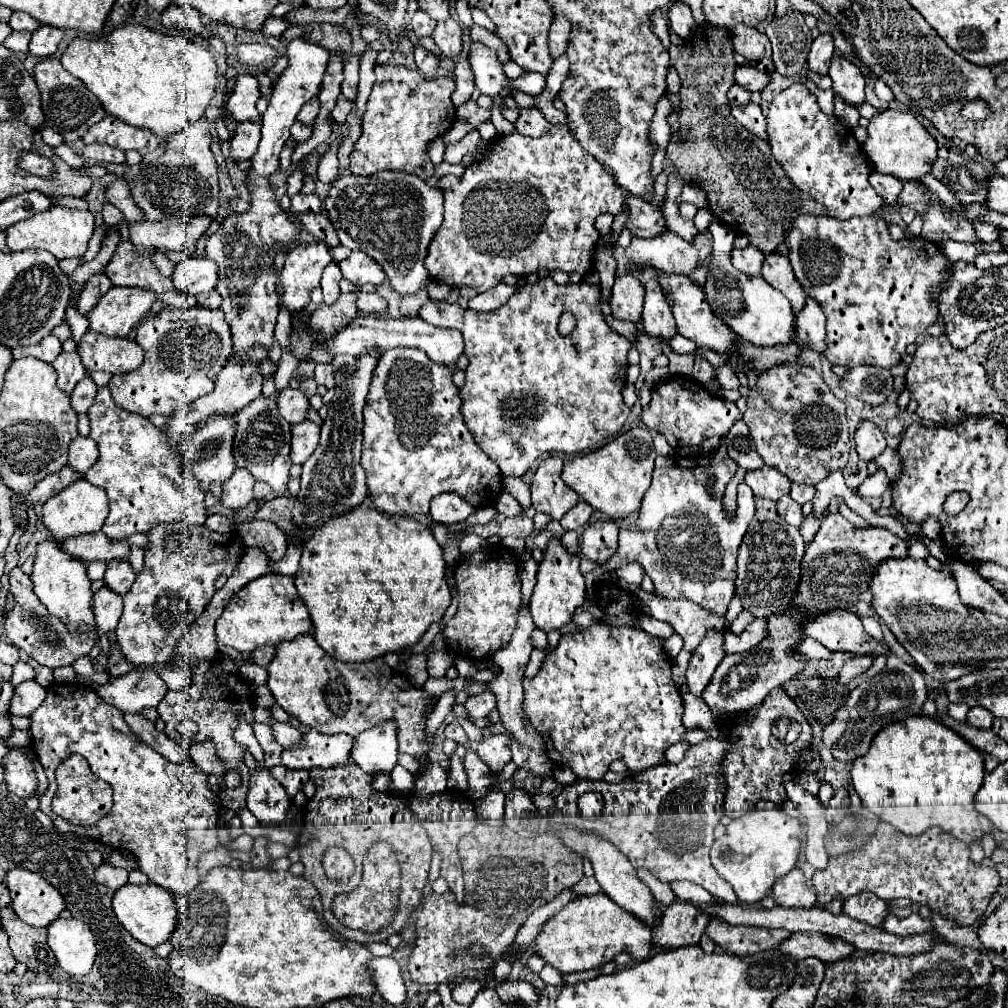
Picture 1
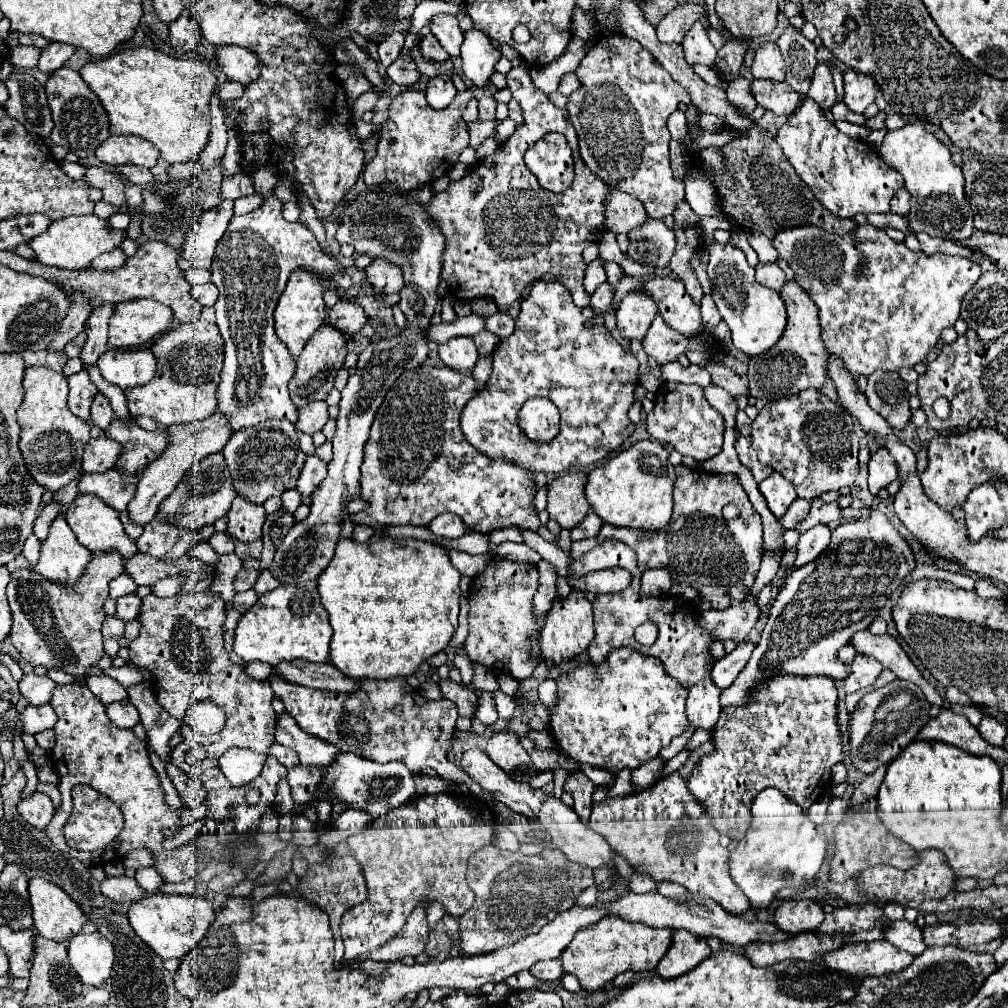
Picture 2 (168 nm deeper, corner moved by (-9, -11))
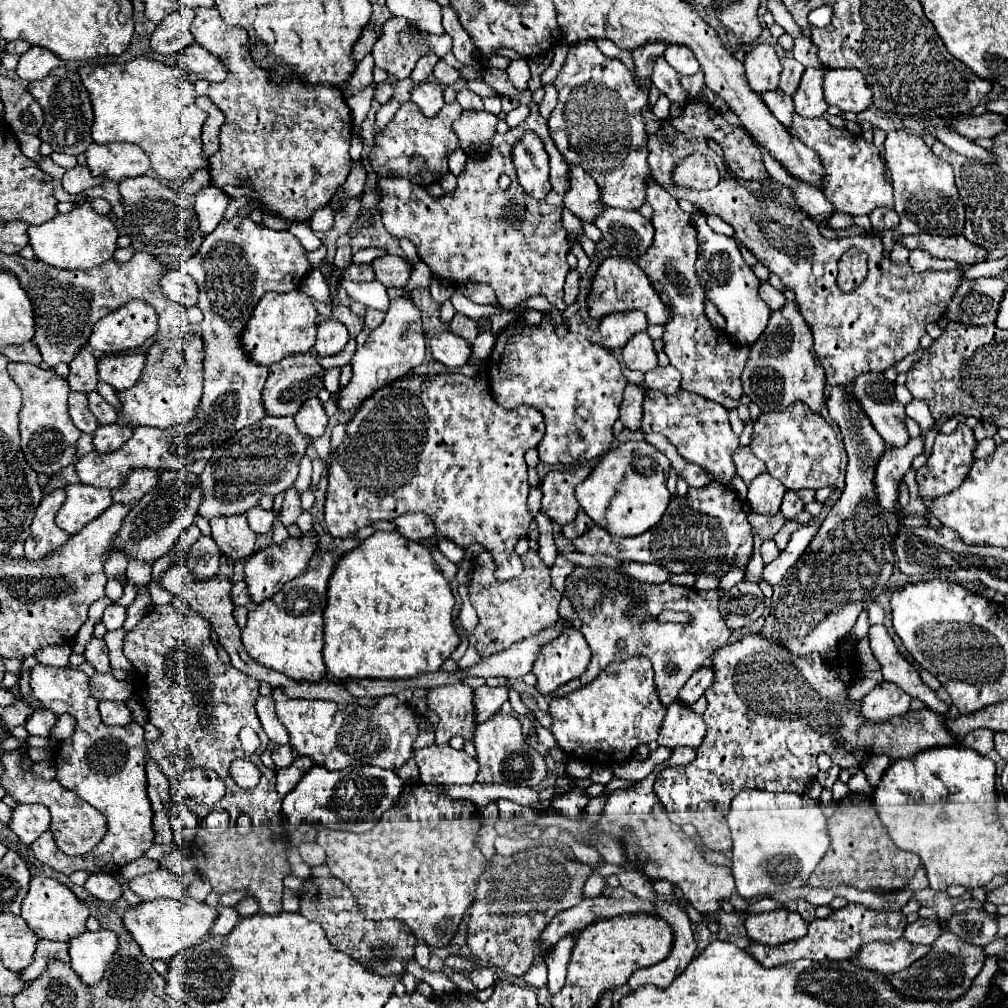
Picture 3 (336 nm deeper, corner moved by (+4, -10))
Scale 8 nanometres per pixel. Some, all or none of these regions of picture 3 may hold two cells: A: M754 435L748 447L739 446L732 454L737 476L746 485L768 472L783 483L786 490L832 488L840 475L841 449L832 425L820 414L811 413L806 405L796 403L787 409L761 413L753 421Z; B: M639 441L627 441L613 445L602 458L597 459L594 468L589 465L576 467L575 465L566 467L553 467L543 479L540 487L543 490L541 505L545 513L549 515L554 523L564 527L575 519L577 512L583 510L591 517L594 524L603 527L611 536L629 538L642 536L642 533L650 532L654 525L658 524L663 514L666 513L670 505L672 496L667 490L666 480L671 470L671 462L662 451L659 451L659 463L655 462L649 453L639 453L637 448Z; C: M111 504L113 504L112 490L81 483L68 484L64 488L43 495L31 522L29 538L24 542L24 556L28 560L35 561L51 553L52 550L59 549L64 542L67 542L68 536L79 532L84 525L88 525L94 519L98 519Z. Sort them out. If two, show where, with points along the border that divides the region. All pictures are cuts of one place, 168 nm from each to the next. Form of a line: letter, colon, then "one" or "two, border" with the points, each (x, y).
A: two, border (748, 445), (750, 450), (765, 465), (767, 471)
B: two, border (592, 468), (586, 477), (574, 488), (576, 500), (581, 508)
C: two, border (64, 488), (65, 499), (56, 512), (55, 523), (69, 535)

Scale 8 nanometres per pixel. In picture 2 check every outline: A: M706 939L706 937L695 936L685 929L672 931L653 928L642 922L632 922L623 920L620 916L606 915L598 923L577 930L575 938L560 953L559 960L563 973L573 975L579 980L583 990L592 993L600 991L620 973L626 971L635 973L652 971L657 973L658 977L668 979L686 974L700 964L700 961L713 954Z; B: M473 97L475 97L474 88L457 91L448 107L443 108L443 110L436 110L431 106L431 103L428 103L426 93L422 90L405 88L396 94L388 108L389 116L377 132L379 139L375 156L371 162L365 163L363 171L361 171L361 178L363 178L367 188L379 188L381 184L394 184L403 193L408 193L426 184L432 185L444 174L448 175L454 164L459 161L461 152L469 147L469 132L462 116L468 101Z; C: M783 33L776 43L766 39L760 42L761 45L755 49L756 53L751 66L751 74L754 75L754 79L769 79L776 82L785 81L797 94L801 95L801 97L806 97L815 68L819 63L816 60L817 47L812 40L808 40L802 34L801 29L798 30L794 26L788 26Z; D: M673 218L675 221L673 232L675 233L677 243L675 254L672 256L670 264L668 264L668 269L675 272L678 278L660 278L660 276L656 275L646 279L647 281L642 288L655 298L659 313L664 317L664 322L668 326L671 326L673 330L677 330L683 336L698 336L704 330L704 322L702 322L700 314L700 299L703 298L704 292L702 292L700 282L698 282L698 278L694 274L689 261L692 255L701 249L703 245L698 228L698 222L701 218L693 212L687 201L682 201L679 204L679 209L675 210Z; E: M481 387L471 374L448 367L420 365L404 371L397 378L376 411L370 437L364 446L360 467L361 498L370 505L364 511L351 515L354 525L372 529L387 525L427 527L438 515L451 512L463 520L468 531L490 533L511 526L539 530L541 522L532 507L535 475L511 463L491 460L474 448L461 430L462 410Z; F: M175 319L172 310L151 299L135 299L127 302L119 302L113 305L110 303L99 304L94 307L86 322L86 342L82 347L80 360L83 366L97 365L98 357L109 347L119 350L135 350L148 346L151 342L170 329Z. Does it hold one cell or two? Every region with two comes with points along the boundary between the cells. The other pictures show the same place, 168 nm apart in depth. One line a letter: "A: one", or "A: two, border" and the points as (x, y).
A: two, border (673, 931), (671, 933), (671, 941), (655, 966), (654, 971)
B: one
C: two, border (775, 43), (783, 57), (785, 80)
D: two, border (678, 276), (685, 286), (685, 290), (699, 303)
E: one
F: two, border (115, 305), (108, 320), (107, 344), (109, 346)

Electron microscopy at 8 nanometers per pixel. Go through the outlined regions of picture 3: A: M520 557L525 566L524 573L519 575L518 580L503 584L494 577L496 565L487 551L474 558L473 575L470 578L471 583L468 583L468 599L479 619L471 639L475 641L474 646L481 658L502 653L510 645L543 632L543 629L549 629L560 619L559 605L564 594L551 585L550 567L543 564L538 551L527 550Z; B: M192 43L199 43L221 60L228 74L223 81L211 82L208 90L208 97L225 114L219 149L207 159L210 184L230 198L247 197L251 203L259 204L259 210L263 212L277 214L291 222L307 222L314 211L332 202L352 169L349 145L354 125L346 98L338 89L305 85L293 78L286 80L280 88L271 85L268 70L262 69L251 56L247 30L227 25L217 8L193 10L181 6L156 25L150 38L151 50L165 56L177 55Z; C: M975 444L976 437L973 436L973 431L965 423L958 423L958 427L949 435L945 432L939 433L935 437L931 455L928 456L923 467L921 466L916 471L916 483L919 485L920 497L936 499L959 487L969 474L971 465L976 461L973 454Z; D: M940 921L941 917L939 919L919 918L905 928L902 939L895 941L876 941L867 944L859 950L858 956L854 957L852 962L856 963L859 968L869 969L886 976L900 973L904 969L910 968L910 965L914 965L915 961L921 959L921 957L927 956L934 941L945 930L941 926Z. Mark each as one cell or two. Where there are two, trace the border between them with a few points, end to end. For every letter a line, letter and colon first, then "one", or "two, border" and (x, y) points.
A: one
B: two, border (195, 10), (189, 27), (194, 42)
C: one
D: two, border (902, 938), (910, 942), (930, 946)

